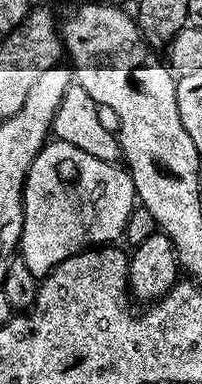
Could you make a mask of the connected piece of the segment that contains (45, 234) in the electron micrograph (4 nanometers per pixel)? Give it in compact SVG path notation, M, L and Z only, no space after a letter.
M48 141L39 155L33 160L31 170L27 174L27 183L23 186L23 236L21 239L21 254L23 250L22 265L29 273L36 276L46 276L51 273L55 267L60 266L72 254L80 253L84 248L94 247L96 244L111 244L116 240L114 238L123 238L125 231L131 221L131 215L137 206L137 195L135 193L135 181L131 179L130 173L122 165L114 166L107 162L106 157L98 158L89 152L85 152L78 144L72 142L54 142Z

